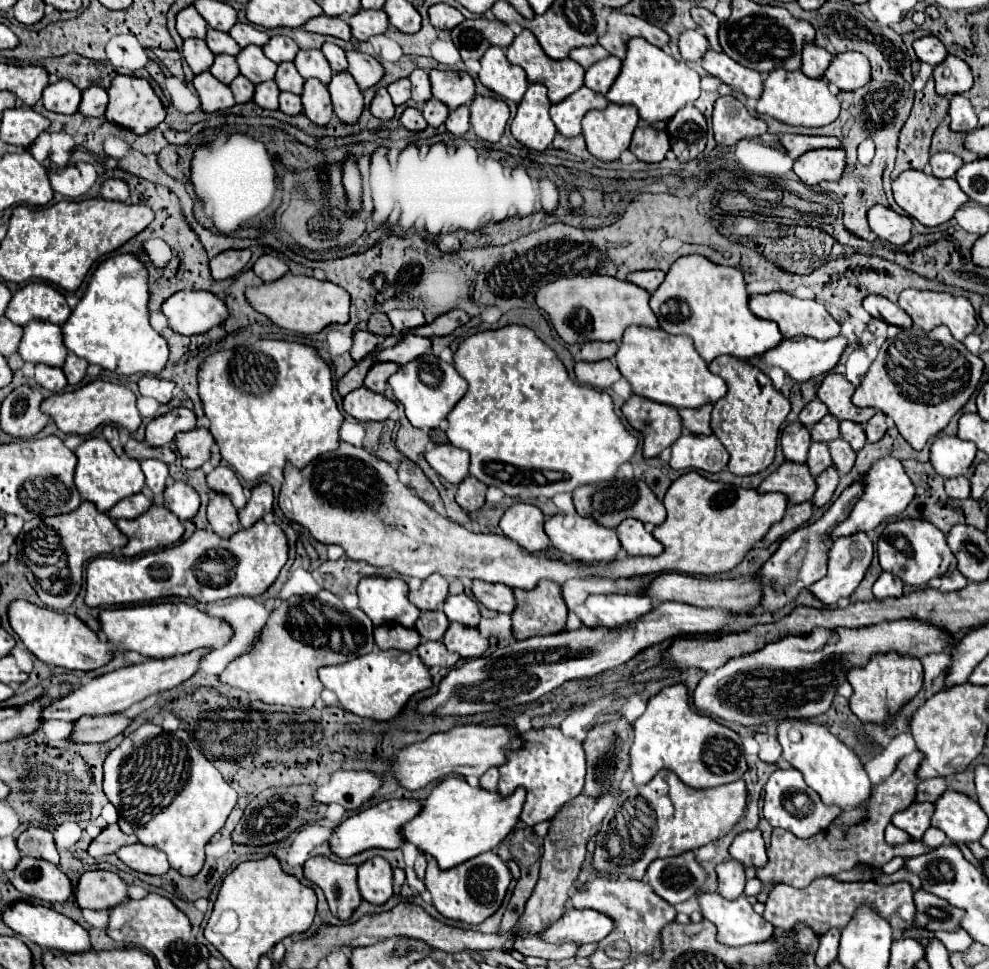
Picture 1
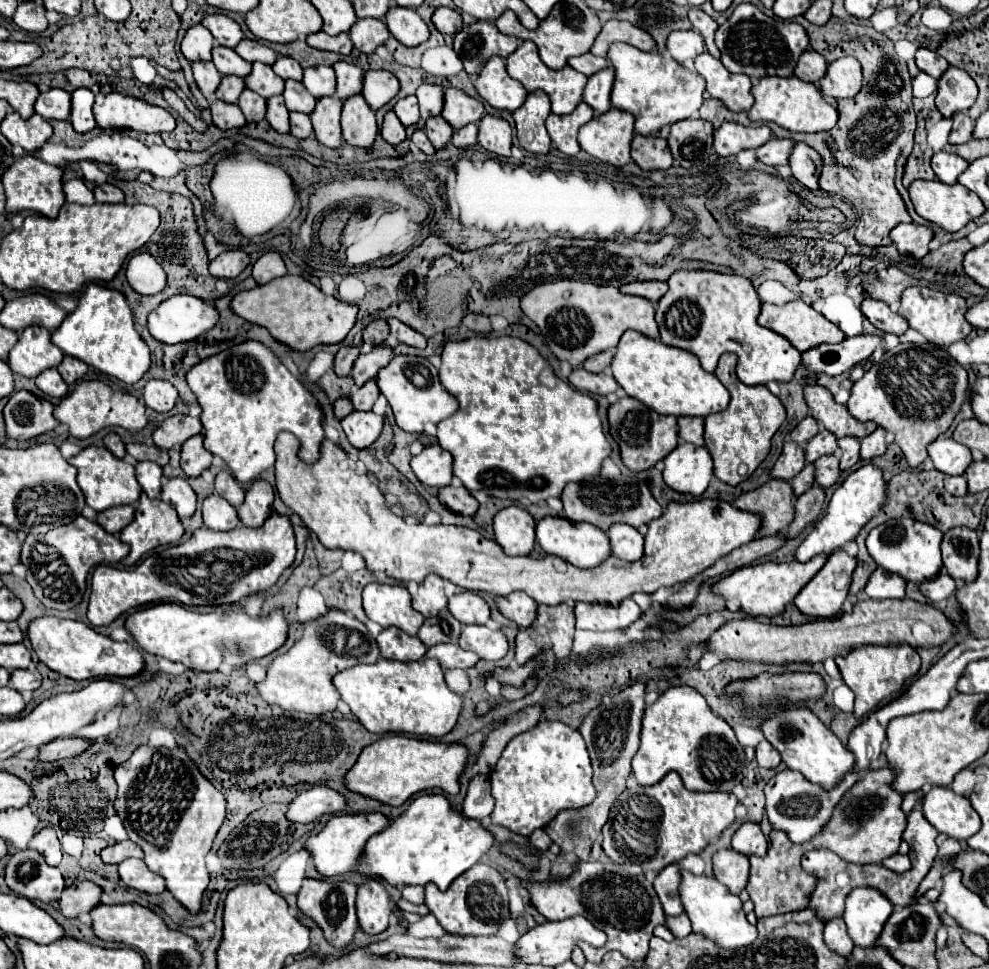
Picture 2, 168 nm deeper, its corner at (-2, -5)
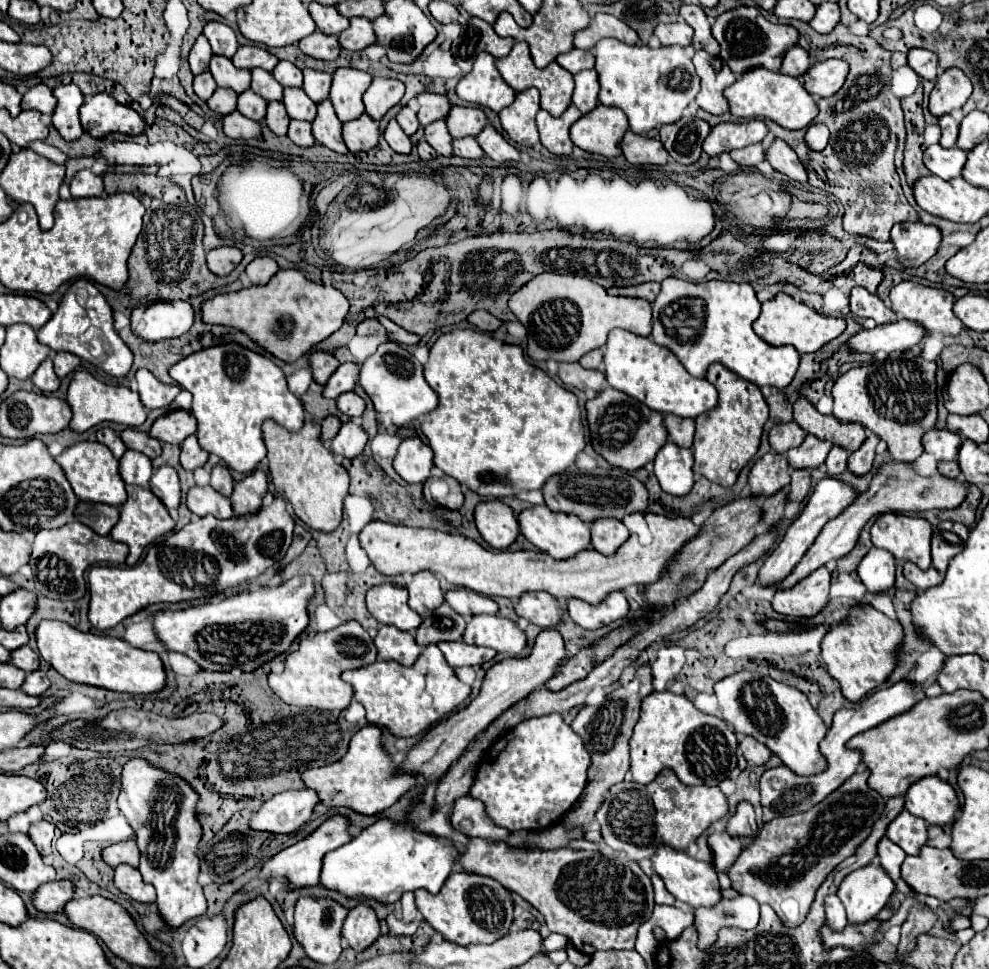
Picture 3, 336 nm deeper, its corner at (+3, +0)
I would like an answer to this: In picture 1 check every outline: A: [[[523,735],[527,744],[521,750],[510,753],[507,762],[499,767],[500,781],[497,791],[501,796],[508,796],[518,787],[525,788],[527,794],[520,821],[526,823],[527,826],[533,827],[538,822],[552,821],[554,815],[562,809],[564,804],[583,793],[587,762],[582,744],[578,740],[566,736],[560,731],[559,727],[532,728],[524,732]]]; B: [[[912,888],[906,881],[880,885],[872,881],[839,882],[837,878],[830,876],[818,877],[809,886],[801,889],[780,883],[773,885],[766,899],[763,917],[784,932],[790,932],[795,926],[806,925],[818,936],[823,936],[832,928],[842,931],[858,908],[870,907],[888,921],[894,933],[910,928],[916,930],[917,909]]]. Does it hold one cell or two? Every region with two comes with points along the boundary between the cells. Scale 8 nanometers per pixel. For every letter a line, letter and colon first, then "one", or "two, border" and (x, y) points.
A: one
B: one

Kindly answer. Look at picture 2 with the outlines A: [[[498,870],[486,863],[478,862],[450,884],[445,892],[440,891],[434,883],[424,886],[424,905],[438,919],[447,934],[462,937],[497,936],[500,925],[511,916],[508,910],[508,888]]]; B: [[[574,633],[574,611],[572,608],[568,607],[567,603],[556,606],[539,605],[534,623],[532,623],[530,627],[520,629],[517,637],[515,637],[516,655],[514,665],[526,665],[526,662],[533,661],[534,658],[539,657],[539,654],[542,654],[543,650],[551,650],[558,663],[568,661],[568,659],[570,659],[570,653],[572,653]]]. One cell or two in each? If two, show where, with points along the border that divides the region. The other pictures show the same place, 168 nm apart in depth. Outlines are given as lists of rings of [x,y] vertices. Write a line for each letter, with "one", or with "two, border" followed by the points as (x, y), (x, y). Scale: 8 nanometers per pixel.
A: one
B: one

